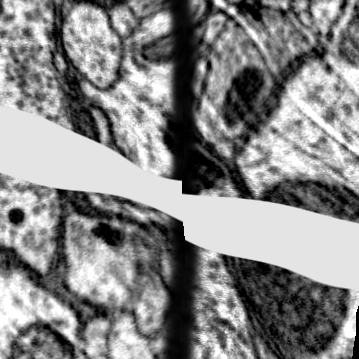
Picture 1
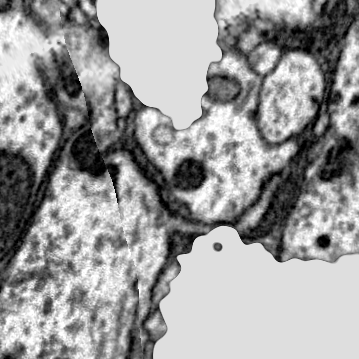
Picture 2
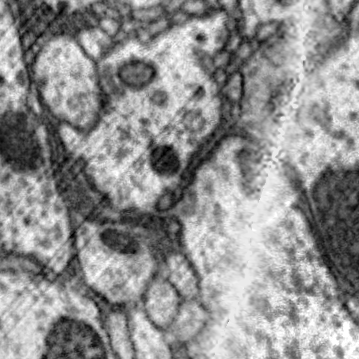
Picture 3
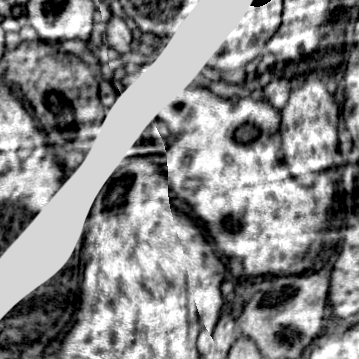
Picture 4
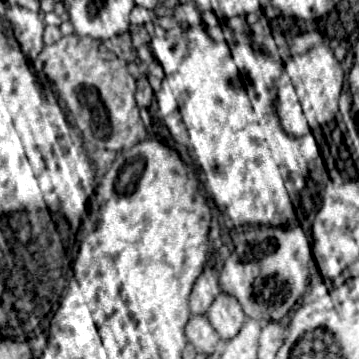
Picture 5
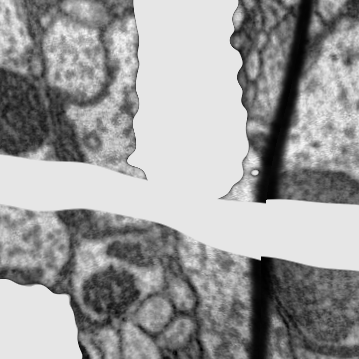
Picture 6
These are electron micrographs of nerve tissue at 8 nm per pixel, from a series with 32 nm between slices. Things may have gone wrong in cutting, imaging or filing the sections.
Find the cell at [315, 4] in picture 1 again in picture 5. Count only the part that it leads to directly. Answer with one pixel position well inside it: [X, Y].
[26, 29]

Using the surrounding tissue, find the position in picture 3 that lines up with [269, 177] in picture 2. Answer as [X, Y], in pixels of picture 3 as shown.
[85, 160]

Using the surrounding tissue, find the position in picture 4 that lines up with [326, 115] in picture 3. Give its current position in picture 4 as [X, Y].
[20, 149]

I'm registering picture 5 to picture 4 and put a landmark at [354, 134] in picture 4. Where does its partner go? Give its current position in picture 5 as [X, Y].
[355, 97]

